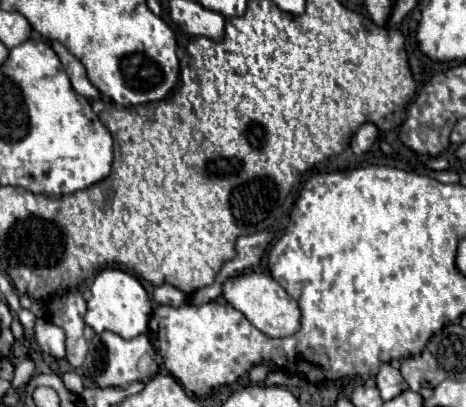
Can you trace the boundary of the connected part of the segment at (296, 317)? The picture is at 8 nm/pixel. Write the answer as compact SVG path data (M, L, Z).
M250 271L242 275L228 277L222 287L224 299L244 313L244 317L264 335L268 337L284 337L284 335L294 335L300 329L300 309L298 303L266 273Z

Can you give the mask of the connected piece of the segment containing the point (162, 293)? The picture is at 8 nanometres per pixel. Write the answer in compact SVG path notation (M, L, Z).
M162 283L158 287L154 287L152 291L152 297L156 303L166 303L166 305L174 305L174 307L180 307L180 305L186 305L188 303L188 295L178 291L176 287L168 285L168 283Z

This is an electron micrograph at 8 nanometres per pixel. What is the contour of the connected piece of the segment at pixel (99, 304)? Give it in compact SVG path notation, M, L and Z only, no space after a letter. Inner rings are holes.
M102 269L92 287L90 287L90 295L88 295L88 311L86 311L86 325L90 325L96 333L102 331L112 331L118 333L124 339L134 339L138 335L144 335L148 331L148 321L150 321L150 313L152 313L152 303L150 297L146 293L146 289L142 287L142 283L122 271L122 269Z

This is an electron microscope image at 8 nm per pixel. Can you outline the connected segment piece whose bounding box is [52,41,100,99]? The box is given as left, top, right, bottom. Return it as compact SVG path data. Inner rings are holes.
M52 41L52 49L54 49L56 55L60 57L60 61L64 63L64 69L68 71L68 77L70 77L70 81L72 81L72 87L74 87L80 95L84 95L84 97L88 97L88 99L100 97L100 91L90 83L90 79L88 79L88 75L86 75L86 71L84 71L84 65L82 65L72 53L68 53L62 43Z

